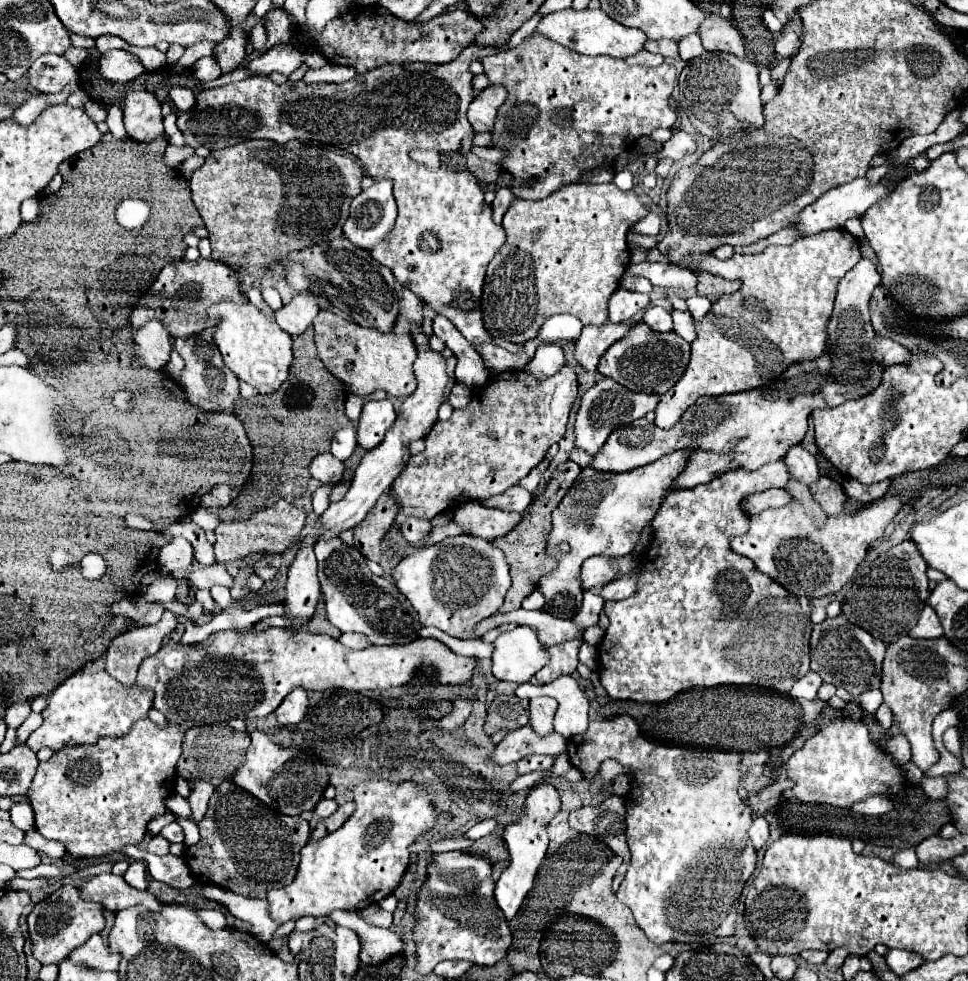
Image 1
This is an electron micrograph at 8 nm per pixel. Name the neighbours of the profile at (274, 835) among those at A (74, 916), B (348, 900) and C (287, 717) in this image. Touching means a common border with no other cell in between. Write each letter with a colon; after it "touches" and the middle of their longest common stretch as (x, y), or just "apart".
A: apart
B: touches (295, 873)
C: apart

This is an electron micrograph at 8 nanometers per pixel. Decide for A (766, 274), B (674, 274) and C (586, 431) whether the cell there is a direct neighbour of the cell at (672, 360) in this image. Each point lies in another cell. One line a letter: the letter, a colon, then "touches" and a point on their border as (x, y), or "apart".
A: touches (682, 374)
B: apart
C: touches (628, 388)

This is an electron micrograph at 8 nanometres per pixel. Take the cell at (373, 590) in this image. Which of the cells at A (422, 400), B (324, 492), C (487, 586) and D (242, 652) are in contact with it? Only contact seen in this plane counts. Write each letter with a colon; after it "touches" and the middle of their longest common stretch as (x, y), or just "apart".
A: touches (328, 536)
B: apart
C: touches (407, 600)
D: touches (395, 643)

